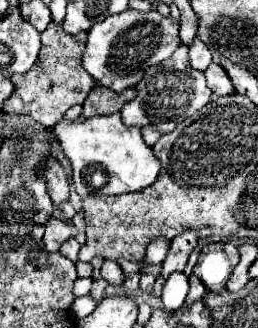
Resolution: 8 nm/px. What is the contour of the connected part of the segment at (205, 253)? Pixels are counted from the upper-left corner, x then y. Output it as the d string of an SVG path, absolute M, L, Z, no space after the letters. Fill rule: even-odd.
M211 242L201 248L199 260L193 268L193 274L205 284L207 290L221 292L235 268L239 264L239 250L231 242Z

